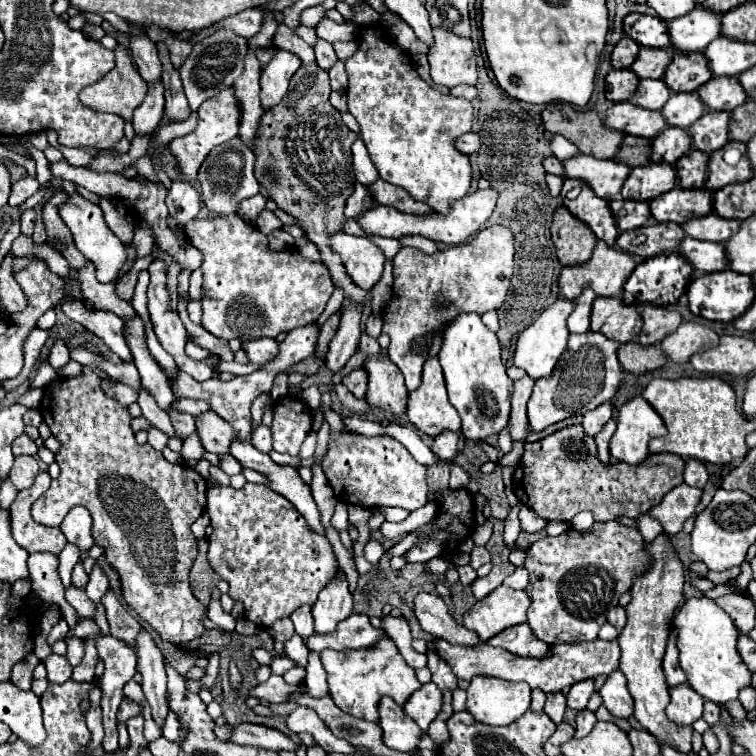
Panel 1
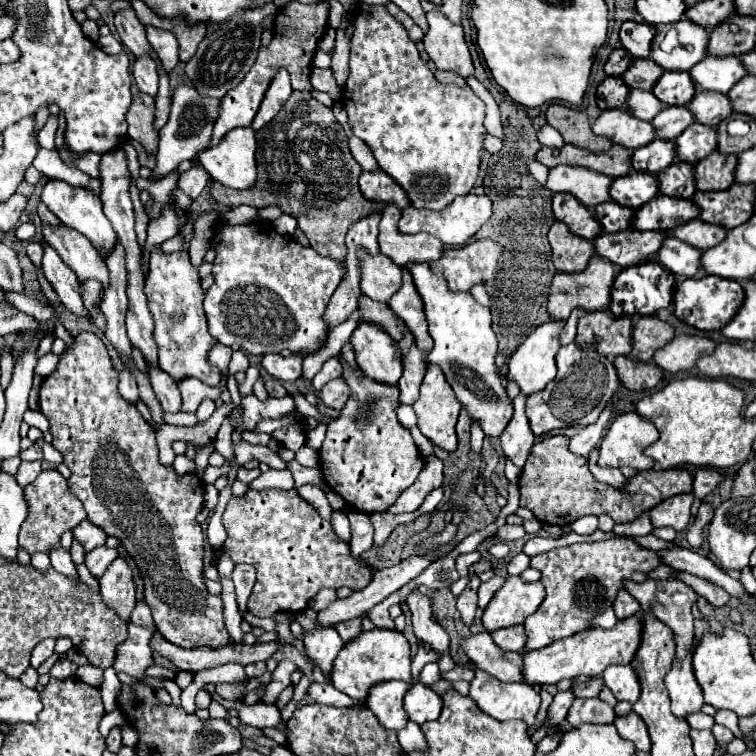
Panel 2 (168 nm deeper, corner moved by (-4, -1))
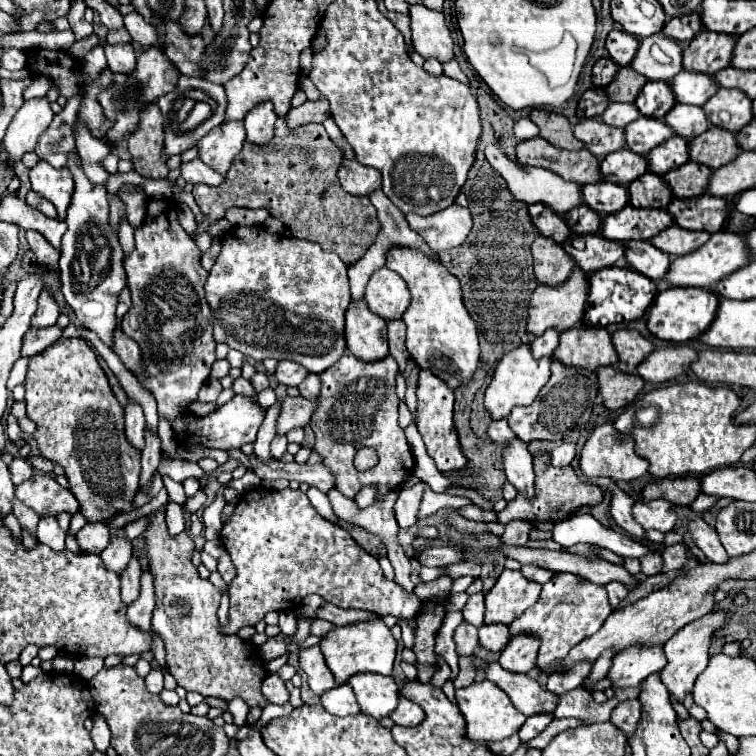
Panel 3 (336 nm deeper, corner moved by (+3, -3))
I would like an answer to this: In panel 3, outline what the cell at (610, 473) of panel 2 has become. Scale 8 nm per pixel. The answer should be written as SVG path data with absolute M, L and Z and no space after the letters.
M591 479L591 483L593 481L601 489L609 489L609 493L611 493L611 517L615 519L615 523L621 529L625 529L633 539L645 539L645 529L631 515L635 501L627 493L623 493L617 487L617 483L613 483L611 479Z

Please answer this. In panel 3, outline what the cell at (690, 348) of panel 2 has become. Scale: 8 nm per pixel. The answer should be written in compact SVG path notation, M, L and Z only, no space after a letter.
M669 345L645 357L637 367L637 375L649 383L665 383L685 373L693 361L697 361L697 351L693 347Z

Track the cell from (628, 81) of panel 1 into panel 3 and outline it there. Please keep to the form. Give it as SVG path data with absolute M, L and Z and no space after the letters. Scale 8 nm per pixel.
M601 87L587 89L579 101L579 113L581 117L599 117L601 111L605 111L609 105L609 99L605 97L605 91Z

